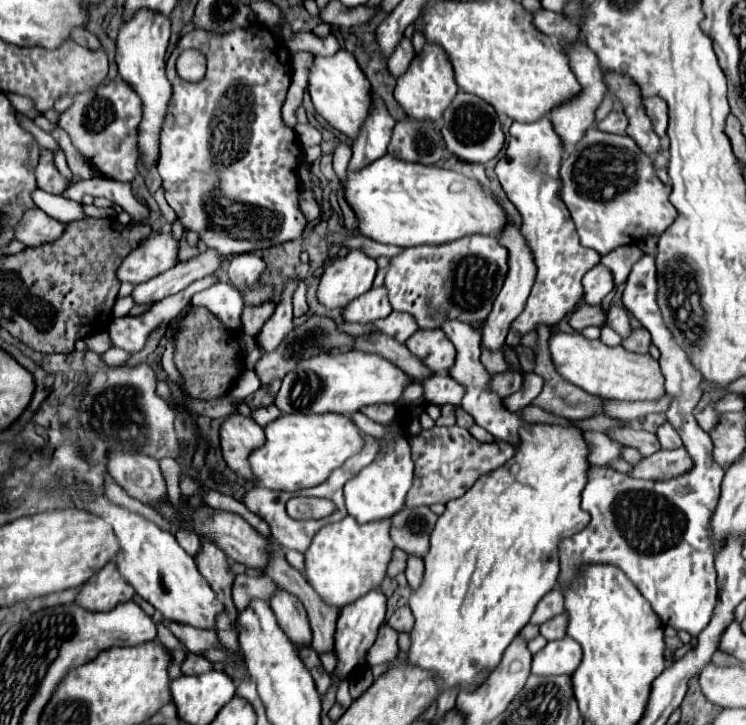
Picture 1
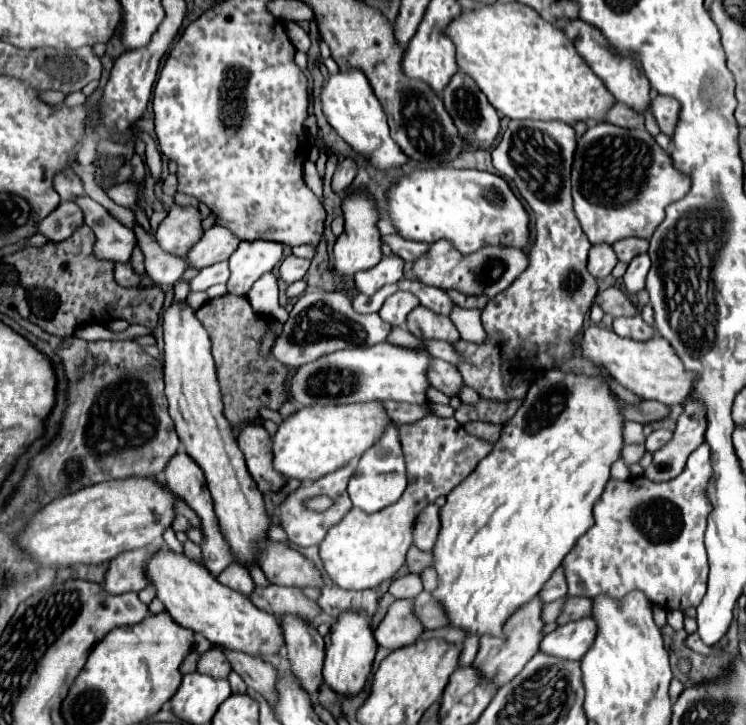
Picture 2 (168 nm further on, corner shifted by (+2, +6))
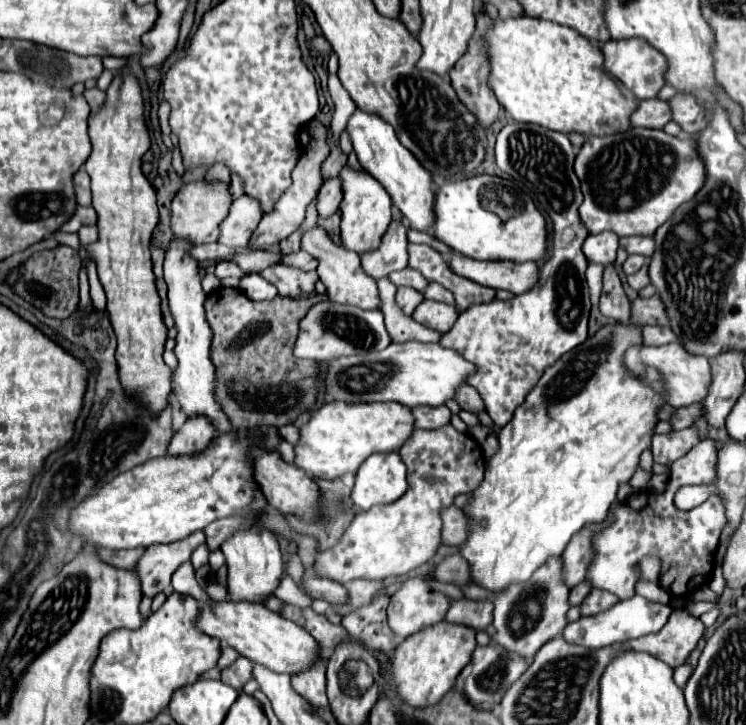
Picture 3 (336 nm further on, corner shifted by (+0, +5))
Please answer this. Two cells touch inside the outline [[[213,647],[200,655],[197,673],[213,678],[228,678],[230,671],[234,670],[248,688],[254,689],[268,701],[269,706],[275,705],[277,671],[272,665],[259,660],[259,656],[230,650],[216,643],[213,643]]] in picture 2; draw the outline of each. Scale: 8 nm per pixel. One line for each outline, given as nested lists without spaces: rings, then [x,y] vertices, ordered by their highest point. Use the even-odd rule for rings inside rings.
[[[213,643],[213,647],[218,649],[226,656],[228,662],[243,680],[248,688],[254,689],[260,696],[268,701],[269,706],[274,706],[277,700],[275,682],[277,671],[272,665],[267,665],[259,656],[249,655],[242,651],[230,650]]]
[[[208,649],[200,655],[197,663],[197,673],[213,678],[228,678],[232,667],[226,656],[218,649]]]

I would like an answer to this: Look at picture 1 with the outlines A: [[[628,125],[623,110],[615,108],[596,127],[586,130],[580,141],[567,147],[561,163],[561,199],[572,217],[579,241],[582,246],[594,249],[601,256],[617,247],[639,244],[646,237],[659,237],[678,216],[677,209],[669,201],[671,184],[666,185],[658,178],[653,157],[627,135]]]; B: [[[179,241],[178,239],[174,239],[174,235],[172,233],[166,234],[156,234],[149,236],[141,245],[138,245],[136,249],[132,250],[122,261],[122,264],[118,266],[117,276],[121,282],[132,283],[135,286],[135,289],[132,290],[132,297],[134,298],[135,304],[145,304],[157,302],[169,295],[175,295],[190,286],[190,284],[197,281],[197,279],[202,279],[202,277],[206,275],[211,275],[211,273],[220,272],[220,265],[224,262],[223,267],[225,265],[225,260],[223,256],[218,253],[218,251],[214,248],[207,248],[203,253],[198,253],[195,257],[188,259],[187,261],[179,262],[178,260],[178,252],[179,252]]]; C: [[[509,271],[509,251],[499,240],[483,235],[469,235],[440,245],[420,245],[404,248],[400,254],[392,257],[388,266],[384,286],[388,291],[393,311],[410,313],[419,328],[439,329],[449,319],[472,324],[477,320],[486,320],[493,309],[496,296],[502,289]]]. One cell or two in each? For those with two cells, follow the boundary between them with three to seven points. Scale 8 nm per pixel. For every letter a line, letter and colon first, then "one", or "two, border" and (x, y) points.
A: two, border (596, 128), (605, 132), (626, 134)
B: two, border (178, 263), (160, 272), (148, 281), (140, 282), (135, 286)
C: one

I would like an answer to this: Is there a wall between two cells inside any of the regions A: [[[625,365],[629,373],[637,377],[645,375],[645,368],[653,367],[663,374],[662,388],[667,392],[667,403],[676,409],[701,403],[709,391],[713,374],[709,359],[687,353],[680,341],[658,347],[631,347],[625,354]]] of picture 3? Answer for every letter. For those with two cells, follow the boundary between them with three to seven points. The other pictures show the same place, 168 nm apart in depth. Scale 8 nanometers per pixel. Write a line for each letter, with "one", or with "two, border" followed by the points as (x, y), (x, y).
A: one

